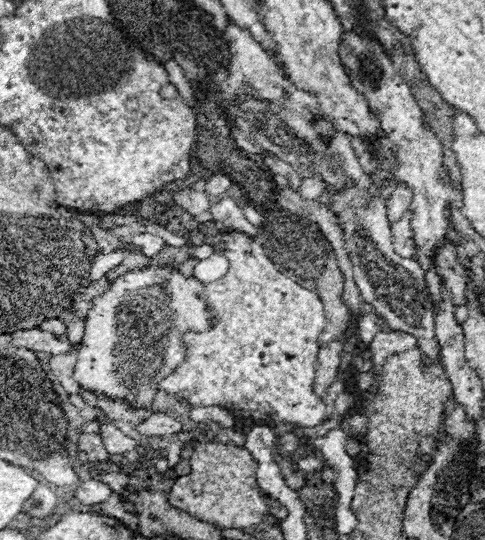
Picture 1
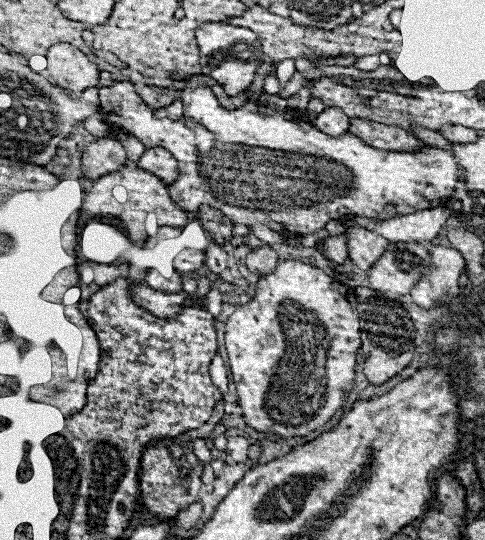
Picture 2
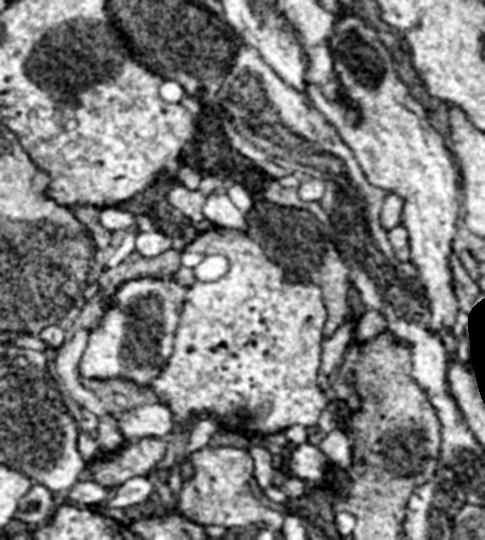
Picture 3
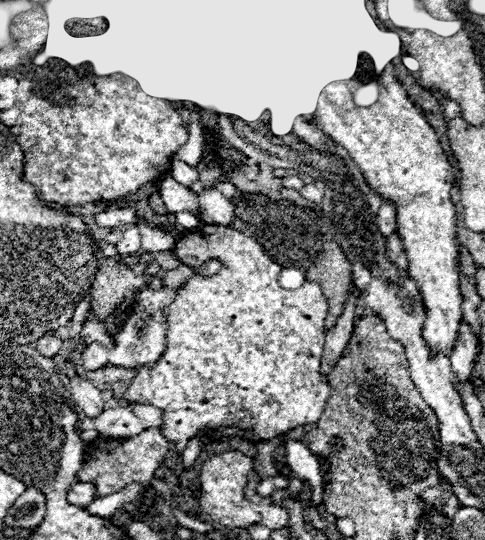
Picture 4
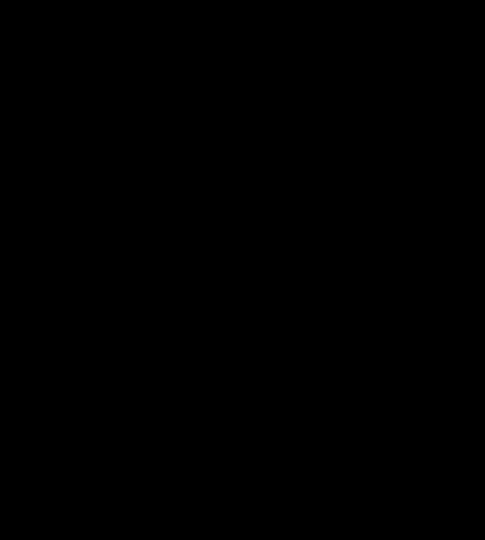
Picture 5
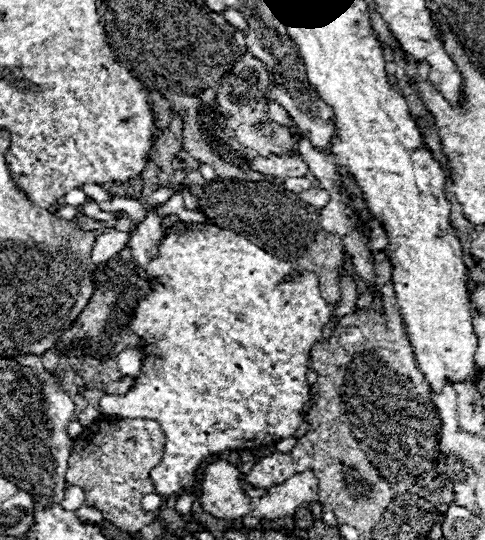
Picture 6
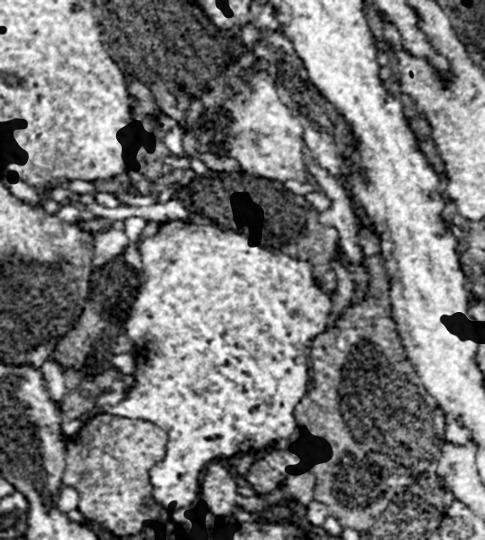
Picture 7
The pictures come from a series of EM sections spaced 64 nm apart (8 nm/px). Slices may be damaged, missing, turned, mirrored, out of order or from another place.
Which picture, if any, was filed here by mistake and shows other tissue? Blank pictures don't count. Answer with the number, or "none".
2

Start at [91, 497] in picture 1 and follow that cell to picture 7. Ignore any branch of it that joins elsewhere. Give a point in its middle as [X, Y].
[67, 500]

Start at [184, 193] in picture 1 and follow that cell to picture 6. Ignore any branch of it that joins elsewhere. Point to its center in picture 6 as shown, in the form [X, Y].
[145, 242]

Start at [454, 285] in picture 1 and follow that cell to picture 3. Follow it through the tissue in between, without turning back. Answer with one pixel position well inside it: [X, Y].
[467, 290]

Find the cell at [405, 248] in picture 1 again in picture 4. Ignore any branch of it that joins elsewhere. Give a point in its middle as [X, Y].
[395, 251]

